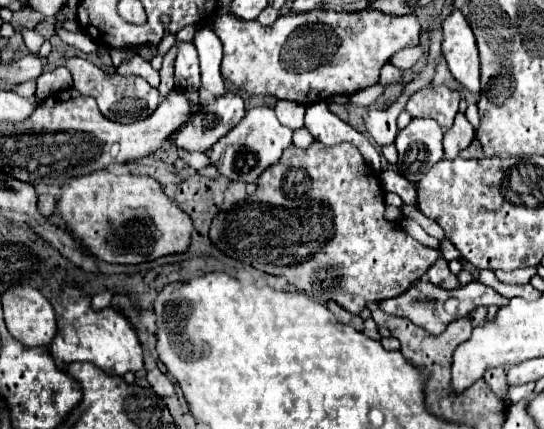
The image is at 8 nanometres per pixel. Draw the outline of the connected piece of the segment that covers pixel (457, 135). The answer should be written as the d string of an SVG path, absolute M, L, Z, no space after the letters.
M458 114L454 126L444 134L444 158L452 160L460 154L460 150L468 148L470 142L476 138L472 124L466 120L464 114Z

